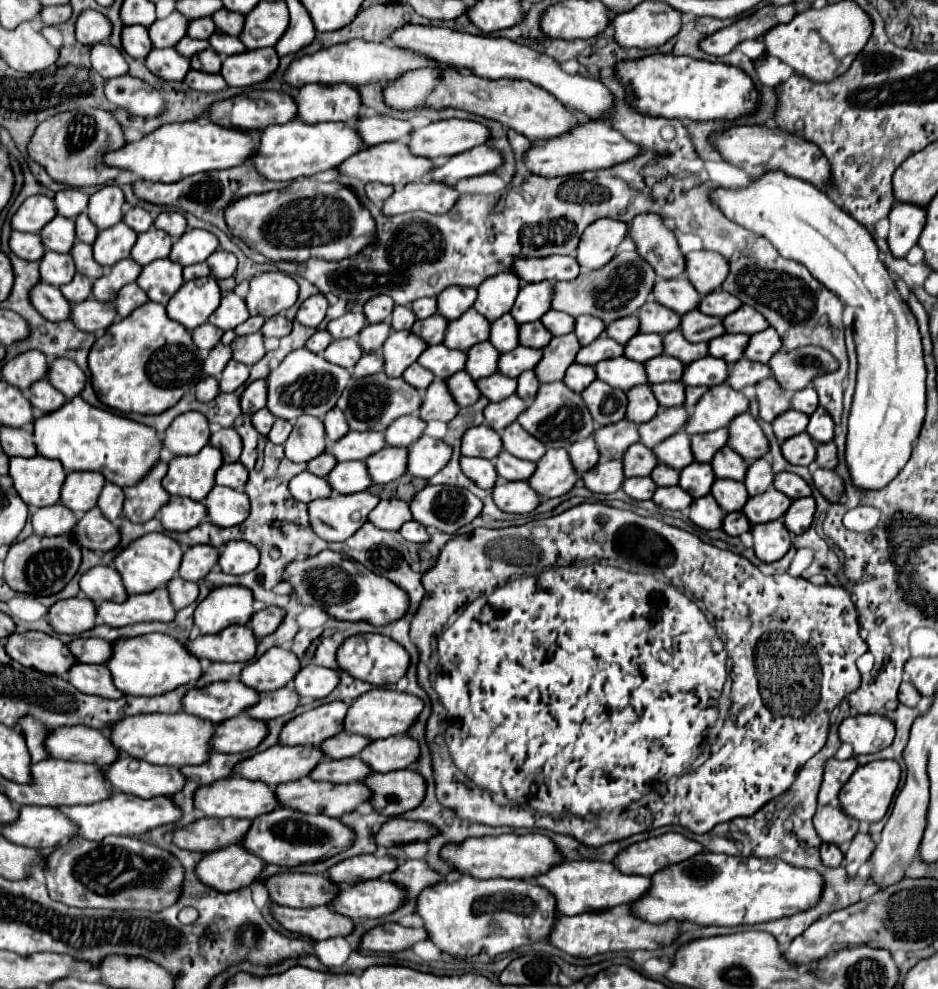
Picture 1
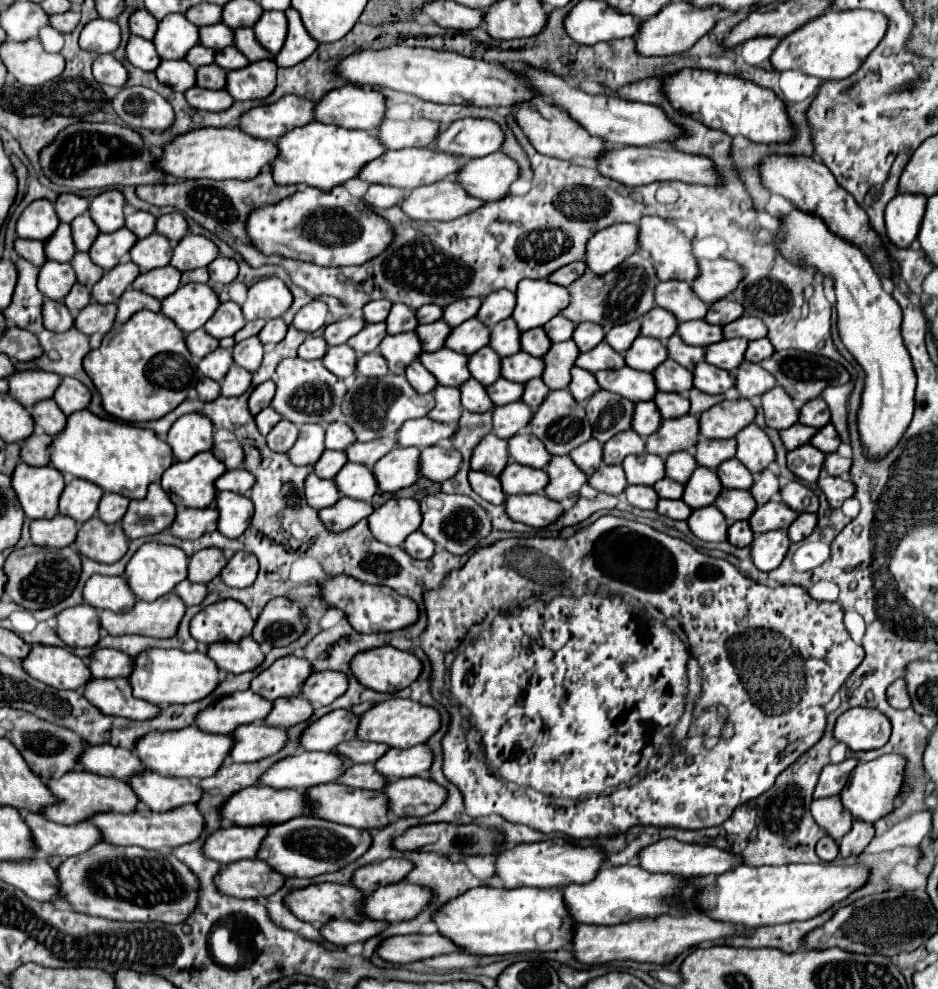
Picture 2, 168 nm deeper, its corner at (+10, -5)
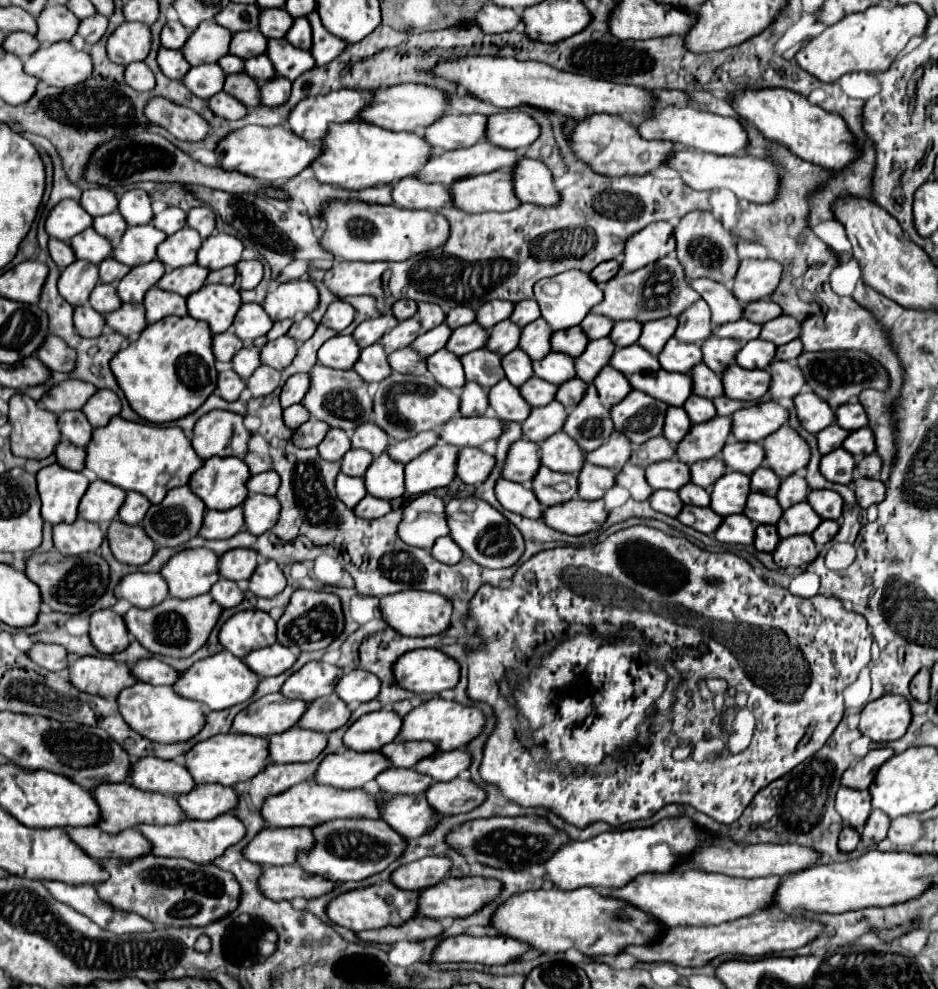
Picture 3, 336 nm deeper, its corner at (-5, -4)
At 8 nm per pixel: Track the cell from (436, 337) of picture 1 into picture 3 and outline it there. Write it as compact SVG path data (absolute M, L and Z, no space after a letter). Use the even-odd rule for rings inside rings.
M477 322L475 324L467 324L467 326L459 326L451 332L445 348L457 356L463 356L467 352L479 350L485 346L487 340L487 330L483 330Z

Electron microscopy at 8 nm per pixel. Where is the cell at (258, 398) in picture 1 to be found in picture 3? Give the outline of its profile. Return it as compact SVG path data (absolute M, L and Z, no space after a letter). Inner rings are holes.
M307 374L291 376L281 388L281 396L279 396L281 408L289 408L289 406L297 404L305 396L307 388L309 388L309 376Z

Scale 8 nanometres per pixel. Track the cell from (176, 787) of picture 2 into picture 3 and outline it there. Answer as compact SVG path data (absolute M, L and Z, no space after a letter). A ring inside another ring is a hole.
M195 784L187 796L175 796L187 818L211 820L223 812L231 812L237 804L233 788L223 784Z

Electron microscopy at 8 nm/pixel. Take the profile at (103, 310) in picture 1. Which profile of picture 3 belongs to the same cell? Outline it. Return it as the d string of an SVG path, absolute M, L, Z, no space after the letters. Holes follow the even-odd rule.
M121 304L119 310L109 312L105 316L105 324L119 332L125 338L133 338L141 334L141 330L147 326L145 322L145 308L143 304Z

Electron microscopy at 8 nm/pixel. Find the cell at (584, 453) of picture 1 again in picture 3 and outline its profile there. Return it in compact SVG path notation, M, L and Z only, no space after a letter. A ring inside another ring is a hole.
M613 432L609 436L609 440L605 444L601 444L597 450L589 452L585 456L585 460L595 466L605 466L605 468L619 472L623 468L623 464L629 460L631 450L633 450L631 442L621 432Z

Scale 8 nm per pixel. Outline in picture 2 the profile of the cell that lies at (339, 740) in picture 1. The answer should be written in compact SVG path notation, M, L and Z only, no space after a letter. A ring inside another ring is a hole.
M356 739L356 741L346 741L336 751L344 753L344 757L348 757L354 763L376 763L388 749L390 747L384 743L368 743L368 741Z

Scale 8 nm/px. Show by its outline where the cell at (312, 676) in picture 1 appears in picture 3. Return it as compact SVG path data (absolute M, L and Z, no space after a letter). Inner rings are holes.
M351 670L347 674L343 674L343 678L339 680L339 684L335 686L335 694L349 706L361 704L361 702L369 702L379 694L379 678L373 676L371 672L365 670Z

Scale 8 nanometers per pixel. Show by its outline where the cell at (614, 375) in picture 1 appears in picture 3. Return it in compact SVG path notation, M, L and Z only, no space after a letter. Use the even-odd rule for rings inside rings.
M637 372L627 376L631 388L647 392L655 400L661 400L669 406L683 406L691 396L691 376L677 372Z

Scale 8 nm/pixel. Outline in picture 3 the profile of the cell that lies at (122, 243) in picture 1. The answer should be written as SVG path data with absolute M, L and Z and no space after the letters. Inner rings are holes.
M151 224L127 228L121 242L113 248L113 258L131 268L145 264L155 258L155 250L165 238L167 236Z

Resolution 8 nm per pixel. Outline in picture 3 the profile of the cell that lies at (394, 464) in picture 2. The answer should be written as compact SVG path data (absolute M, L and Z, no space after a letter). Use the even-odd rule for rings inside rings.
M439 442L435 448L423 452L415 460L405 464L405 488L407 494L417 496L435 488L447 486L455 478L455 460L459 448Z

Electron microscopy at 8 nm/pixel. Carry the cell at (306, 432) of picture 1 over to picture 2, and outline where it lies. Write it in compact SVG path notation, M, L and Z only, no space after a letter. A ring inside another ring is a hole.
M302 425L296 445L288 451L288 457L296 465L314 465L324 453L324 427Z

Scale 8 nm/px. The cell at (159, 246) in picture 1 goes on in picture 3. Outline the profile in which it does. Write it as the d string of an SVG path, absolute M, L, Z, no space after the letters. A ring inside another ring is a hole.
M183 228L169 236L163 244L157 248L157 258L165 264L167 270L175 270L179 266L191 266L195 264L195 254L201 246L201 238L195 230Z

